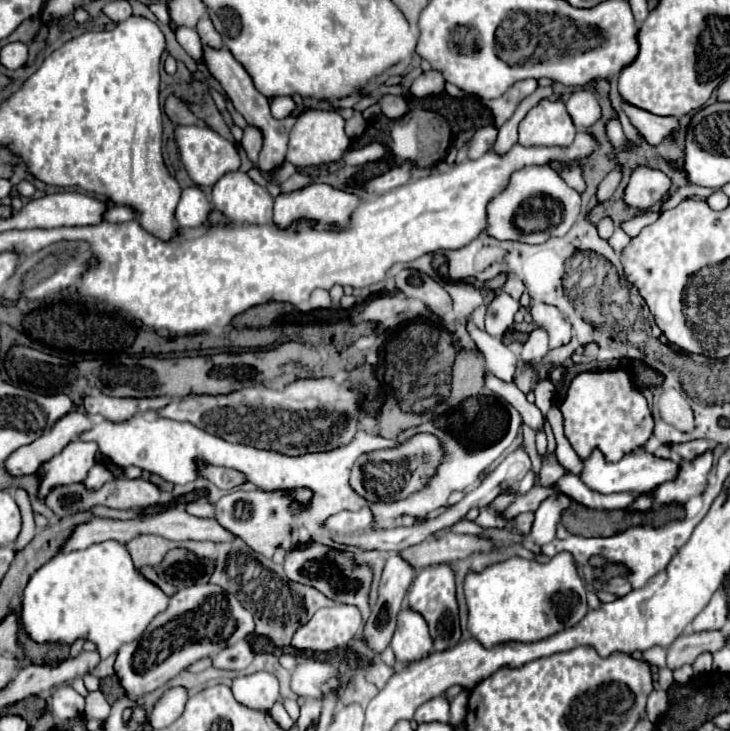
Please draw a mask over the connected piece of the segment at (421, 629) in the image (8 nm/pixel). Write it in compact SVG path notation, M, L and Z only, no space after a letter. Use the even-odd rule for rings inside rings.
M403 608L397 616L397 630L391 640L391 648L395 652L397 662L419 662L419 658L427 658L433 652L433 642L429 636L427 622L421 614Z

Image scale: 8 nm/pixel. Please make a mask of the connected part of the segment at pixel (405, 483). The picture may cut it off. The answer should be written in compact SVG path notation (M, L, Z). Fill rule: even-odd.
M415 434L407 438L405 442L387 448L387 450L375 450L361 454L351 470L351 488L365 498L367 502L375 500L399 500L415 494L419 486L427 486L427 478L435 474L439 468L439 462L443 462L443 444L433 434Z

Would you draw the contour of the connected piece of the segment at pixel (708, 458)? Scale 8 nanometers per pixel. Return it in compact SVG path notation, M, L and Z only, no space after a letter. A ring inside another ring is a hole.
M705 452L703 456L697 456L691 462L683 460L677 480L659 486L655 494L657 504L667 504L667 506L685 504L689 498L703 494L707 488L707 476L711 472L711 464L713 464L711 452Z

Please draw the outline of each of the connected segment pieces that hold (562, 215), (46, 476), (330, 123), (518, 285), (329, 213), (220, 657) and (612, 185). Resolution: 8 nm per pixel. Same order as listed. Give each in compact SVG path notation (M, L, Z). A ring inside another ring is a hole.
M527 166L527 170L515 170L511 174L511 182L503 194L497 194L487 204L487 226L481 236L491 236L495 240L511 240L511 242L527 242L527 244L543 244L549 238L563 236L577 222L581 212L581 194L569 188L549 166Z
M75 440L69 442L55 458L49 458L43 462L39 468L39 488L37 488L37 498L43 500L55 486L65 486L65 484L75 484L83 482L93 468L97 458L97 446L95 442L83 442Z
M321 110L301 112L289 134L287 162L295 164L295 166L313 166L313 164L321 164L321 162L339 160L351 144L351 140L347 138L347 134L343 130L343 124L345 124L345 120L337 112L321 112Z
M509 276L507 280L505 280L505 284L503 284L503 292L507 292L507 294L511 294L515 300L519 300L519 296L523 294L523 282L519 280L519 278L515 278L515 276Z
M317 182L287 194L279 194L275 198L275 206L273 206L273 224L279 226L281 230L287 230L289 226L293 226L297 220L309 220L313 222L315 230L345 230L347 222L351 220L351 214L355 212L355 208L359 206L361 198L353 192Z
M243 640L243 642L237 642L235 646L223 648L213 658L213 666L225 668L225 670L245 670L253 662L253 658L255 658L255 650L253 650L251 642Z
M615 168L615 170L613 170L611 174L607 174L605 180L599 184L599 188L597 188L597 200L599 200L599 202L609 200L609 196L615 192L619 180L621 180L621 172Z

